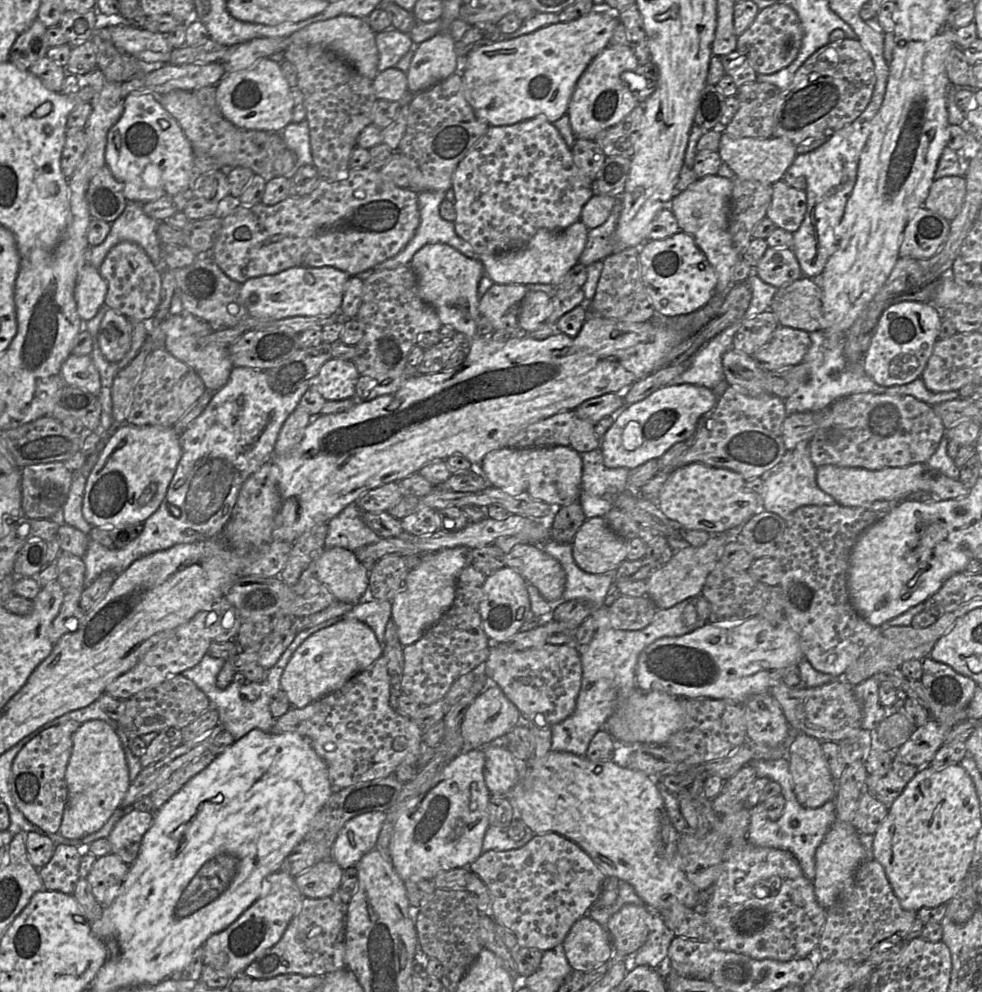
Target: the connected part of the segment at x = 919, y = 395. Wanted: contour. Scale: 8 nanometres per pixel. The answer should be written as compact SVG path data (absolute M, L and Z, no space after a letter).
M814 331L809 333L811 339L811 346L806 353L802 363L805 365L809 379L806 383L804 383L801 387L799 387L791 396L784 400L786 414L792 414L796 412L816 412L823 410L829 407L834 401L852 395L852 394L859 394L859 393L873 393L873 394L886 394L886 395L907 395L912 396L931 407L950 400L959 399L959 391L950 391L950 392L939 392L935 393L928 390L920 378L914 380L911 383L899 386L891 386L891 387L883 387L876 384L866 373L863 366L863 359L861 363L854 363L850 364L847 362L846 357L844 355L844 343L840 343L837 347L833 349L826 348L824 343L827 339L823 331Z

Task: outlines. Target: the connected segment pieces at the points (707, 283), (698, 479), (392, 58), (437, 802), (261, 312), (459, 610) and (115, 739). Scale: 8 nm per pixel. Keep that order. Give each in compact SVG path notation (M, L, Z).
M683 231L665 239L646 241L639 250L639 263L642 283L658 315L689 314L705 306L713 296L716 272L694 238Z
M690 463L672 471L662 486L655 501L660 510L671 520L685 528L719 534L743 525L761 508L761 497L747 486L746 479L739 473L702 463Z
M394 28L376 34L376 45L379 52L378 72L395 67L409 51L412 40L409 34Z
M484 749L464 750L452 759L441 772L441 781L431 788L413 809L398 816L389 844L389 857L403 881L412 877L433 880L442 871L468 867L483 852L482 843L489 827L488 802L490 792L484 779Z
M296 266L277 274L258 276L241 284L240 296L248 315L263 320L297 316L329 316L340 313L344 289L350 276L332 266Z
M468 563L458 577L451 607L417 642L403 648L404 668L400 682L402 694L427 706L443 699L460 675L480 671L483 667L491 642L483 630L479 612L486 577Z
M86 721L74 733L65 782L68 798L59 828L64 838L81 839L97 832L121 805L131 783L129 768L119 736L105 721Z

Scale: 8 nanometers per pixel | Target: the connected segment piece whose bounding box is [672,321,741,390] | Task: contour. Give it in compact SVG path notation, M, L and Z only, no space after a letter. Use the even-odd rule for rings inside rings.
M741 321L731 324L701 347L692 357L683 374L672 384L692 384L714 389L724 379L722 358L732 348L733 336Z

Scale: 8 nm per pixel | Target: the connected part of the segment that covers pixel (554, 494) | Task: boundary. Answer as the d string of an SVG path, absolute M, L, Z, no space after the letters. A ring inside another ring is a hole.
M564 446L540 448L501 448L485 455L480 467L492 486L516 495L527 492L534 499L553 507L569 505L579 499L583 472L580 453Z

